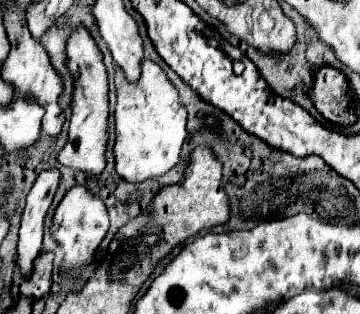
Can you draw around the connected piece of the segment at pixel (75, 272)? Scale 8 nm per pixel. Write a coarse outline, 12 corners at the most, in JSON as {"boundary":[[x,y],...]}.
{"boundary":[[73,185],[57,205],[51,233],[67,277],[109,229],[105,201]]}

